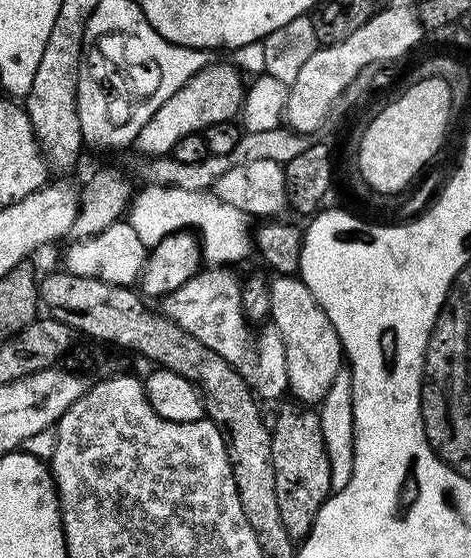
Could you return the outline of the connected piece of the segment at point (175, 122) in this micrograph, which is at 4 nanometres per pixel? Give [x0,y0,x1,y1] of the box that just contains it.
[133,61,244,158]

